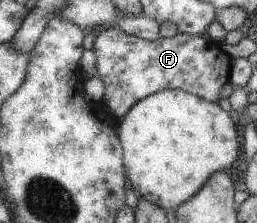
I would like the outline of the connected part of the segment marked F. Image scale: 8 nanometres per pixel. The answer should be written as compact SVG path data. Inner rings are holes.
M109 26L96 30L91 50L95 57L95 71L104 85L101 100L108 107L111 115L118 120L137 101L164 89L177 89L207 101L218 101L221 85L227 81L227 75L229 75L229 57L215 43L211 43L211 49L209 49L209 43L207 39L203 39L203 34L189 35L177 32L173 37L142 40L137 35L127 35L117 27Z

